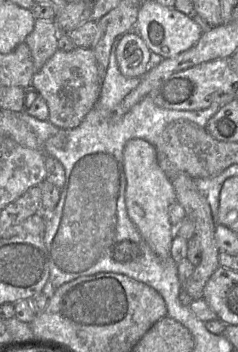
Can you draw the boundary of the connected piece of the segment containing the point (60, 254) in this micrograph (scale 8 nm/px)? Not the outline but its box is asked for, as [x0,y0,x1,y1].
[18,37,221,298]

